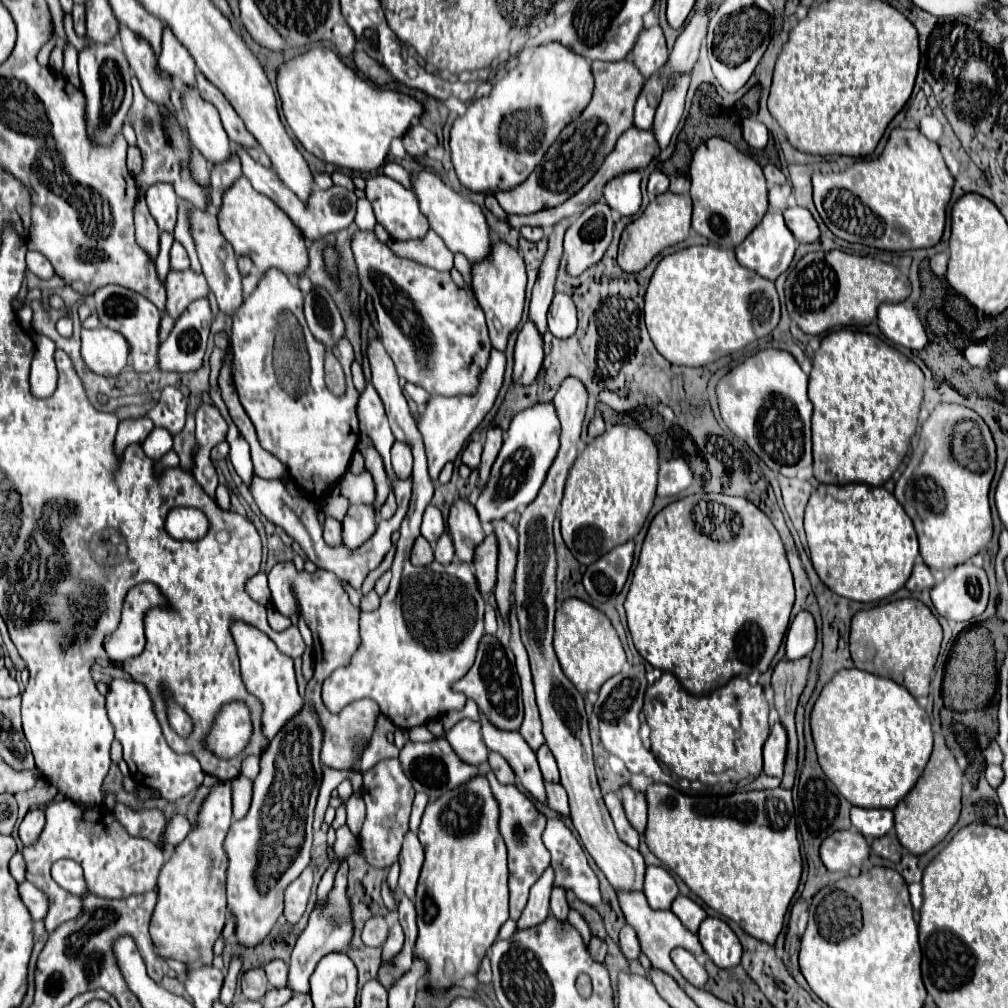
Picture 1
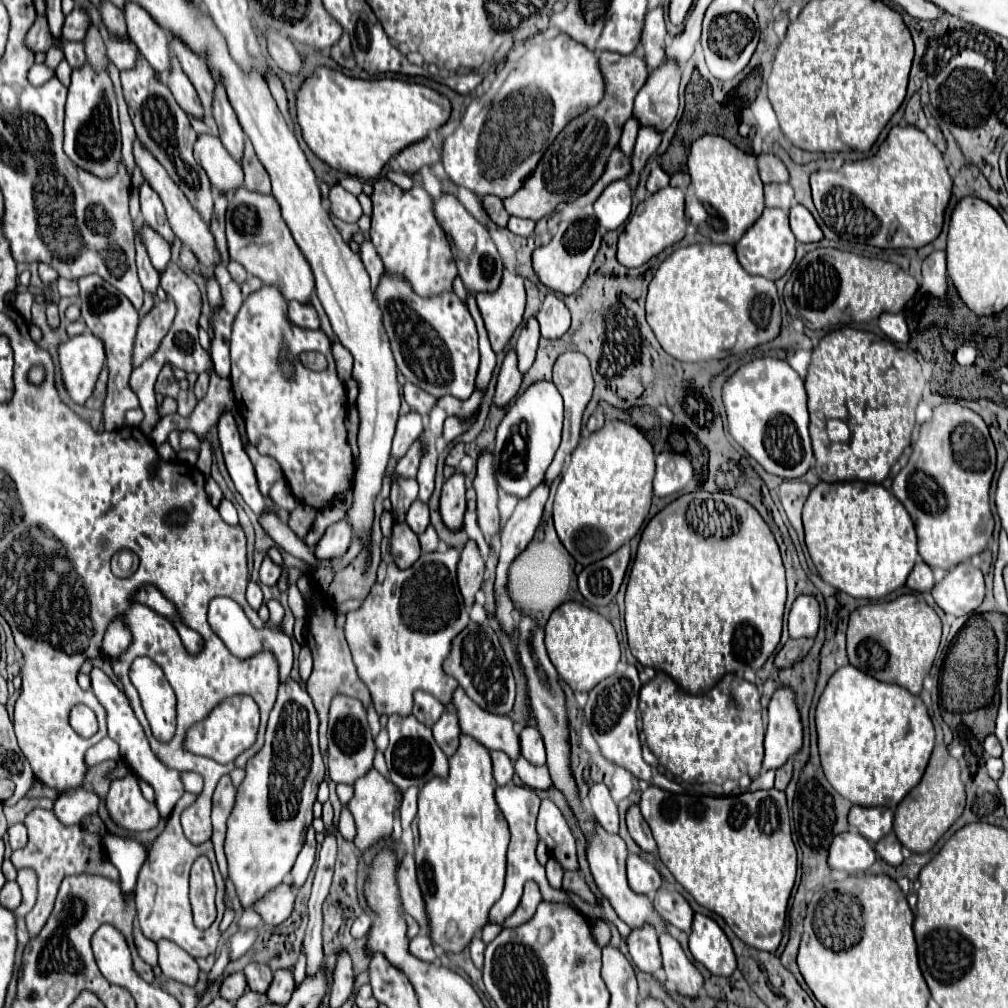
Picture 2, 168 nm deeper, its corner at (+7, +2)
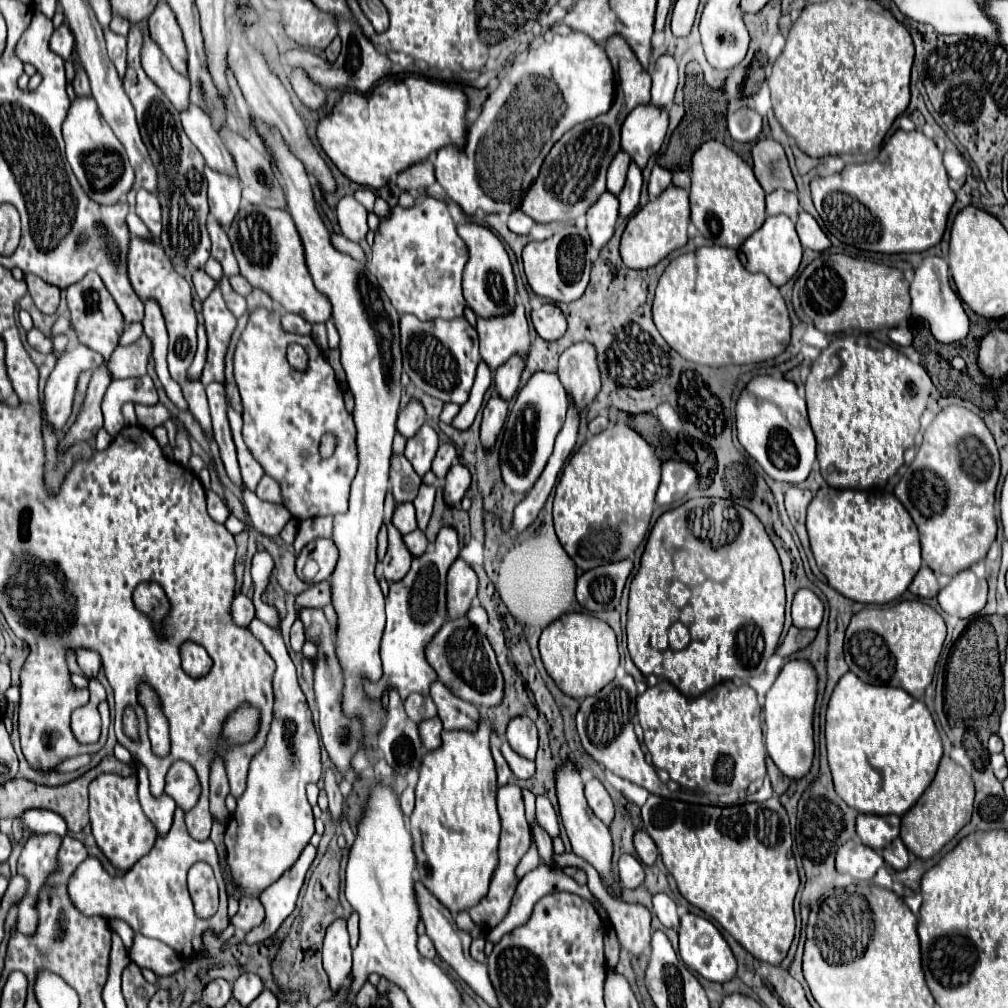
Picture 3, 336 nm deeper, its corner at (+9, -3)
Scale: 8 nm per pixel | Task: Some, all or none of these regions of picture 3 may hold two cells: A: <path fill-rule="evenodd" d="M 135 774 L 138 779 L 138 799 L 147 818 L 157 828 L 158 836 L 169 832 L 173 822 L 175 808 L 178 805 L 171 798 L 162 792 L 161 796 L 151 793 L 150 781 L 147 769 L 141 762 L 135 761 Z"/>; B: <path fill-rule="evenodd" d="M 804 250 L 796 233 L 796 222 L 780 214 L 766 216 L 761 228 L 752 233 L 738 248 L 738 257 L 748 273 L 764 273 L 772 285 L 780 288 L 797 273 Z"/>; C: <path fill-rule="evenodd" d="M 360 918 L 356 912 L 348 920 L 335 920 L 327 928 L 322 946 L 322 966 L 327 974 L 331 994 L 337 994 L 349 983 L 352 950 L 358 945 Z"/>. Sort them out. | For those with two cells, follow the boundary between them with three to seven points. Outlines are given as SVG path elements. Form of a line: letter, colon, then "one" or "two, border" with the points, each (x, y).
A: one
B: one
C: two, border (346, 920), (349, 945), (352, 949)

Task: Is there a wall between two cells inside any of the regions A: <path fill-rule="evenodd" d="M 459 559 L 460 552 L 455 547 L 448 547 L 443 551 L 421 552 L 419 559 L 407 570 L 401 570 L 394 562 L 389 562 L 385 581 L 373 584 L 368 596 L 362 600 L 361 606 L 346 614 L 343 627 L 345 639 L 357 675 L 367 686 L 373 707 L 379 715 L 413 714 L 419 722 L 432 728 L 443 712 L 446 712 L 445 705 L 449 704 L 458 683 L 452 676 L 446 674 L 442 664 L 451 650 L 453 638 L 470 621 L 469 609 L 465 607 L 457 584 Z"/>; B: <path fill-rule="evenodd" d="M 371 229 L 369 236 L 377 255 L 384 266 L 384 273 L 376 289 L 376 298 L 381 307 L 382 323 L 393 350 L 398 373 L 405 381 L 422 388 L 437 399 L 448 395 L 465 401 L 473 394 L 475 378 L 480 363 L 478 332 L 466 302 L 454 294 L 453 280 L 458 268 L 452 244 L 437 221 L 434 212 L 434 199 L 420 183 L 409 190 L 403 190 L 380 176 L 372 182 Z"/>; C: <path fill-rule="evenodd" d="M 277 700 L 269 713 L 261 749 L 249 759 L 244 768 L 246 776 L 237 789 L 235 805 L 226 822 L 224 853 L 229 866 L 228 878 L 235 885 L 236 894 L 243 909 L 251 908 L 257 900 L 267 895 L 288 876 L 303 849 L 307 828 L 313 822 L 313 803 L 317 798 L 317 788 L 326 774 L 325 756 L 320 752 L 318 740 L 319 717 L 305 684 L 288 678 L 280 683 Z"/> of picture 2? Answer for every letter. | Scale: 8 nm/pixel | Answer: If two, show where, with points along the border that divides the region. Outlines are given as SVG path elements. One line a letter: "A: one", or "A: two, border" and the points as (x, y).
A: two, border (444, 705), (431, 693), (417, 689), (412, 694), (412, 713)
B: two, border (383, 273), (401, 276), (422, 297), (438, 295), (443, 291), (452, 291)
C: one

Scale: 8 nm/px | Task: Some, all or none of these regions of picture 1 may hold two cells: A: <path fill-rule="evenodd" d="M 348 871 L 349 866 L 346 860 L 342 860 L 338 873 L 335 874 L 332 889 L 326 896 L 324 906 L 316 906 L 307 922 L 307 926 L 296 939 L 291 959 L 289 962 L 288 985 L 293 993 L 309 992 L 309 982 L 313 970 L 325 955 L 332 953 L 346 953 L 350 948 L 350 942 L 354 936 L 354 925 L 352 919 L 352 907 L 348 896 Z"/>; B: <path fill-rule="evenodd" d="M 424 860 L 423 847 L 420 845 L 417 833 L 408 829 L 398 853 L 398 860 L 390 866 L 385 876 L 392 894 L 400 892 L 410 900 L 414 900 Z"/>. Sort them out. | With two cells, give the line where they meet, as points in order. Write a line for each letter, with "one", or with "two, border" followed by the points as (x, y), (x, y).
A: one
B: two, border (397, 860), (399, 863), (398, 891)

